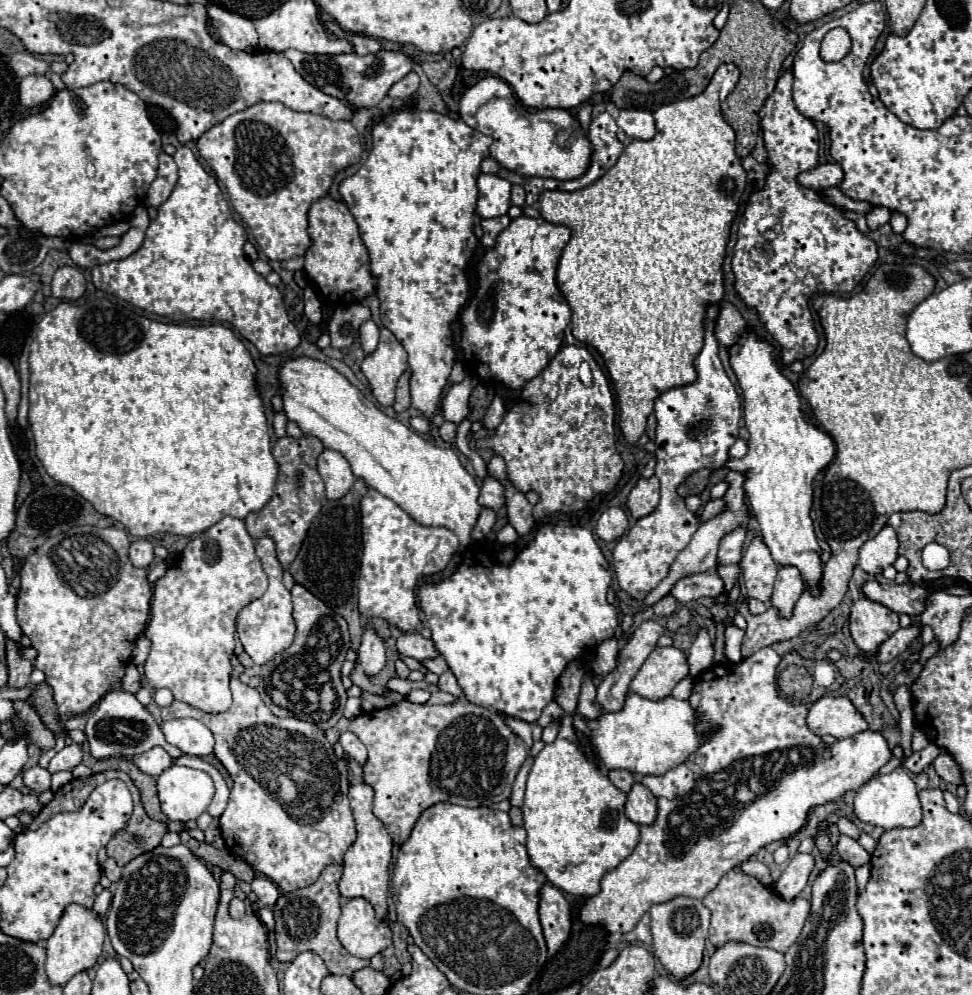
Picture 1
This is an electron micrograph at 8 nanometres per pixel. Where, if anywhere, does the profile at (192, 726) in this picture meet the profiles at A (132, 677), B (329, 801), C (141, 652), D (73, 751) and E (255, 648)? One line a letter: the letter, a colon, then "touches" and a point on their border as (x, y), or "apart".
A: apart
B: touches (200, 722)
C: apart
D: apart
E: apart

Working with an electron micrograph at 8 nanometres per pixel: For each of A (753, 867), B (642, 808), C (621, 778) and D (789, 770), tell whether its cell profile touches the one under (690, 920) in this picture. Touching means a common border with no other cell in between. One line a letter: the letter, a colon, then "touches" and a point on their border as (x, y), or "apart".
A: apart
B: apart
C: apart
D: touches (674, 898)

